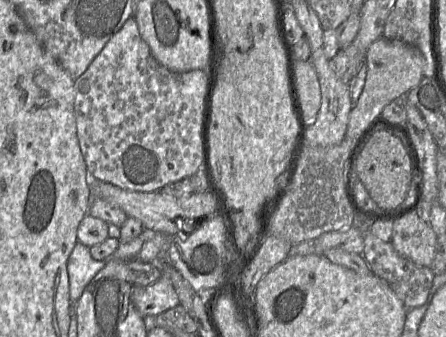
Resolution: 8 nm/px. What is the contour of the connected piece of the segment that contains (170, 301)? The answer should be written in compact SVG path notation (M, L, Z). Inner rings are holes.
M163 274L151 285L132 286L130 299L142 318L157 316L180 303L169 278Z

